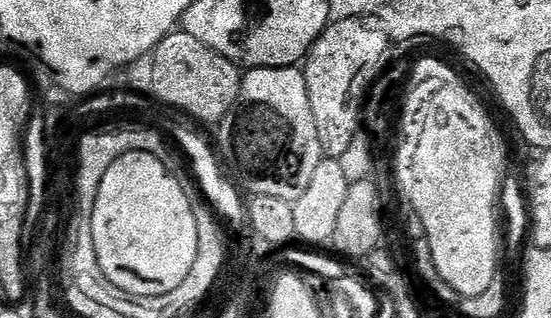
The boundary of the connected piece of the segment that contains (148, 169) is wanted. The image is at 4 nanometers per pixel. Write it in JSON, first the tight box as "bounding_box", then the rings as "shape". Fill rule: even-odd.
{"bounding_box":[91,150,200,297],"shape":[[[135,150],[124,154],[103,175],[99,194],[92,214],[91,230],[96,258],[107,278],[127,297],[163,296],[188,278],[188,270],[200,254],[198,235],[200,229],[188,202],[187,189],[178,181],[179,177],[161,164],[152,154]]]}

